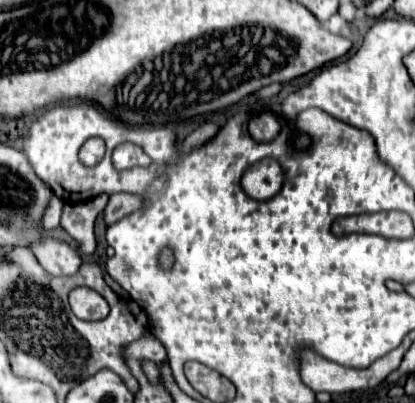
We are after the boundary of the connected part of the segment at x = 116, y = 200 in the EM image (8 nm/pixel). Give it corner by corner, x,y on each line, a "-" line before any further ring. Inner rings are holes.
112,194
106,208
104,208
104,220
106,224
114,224
120,218
126,218
128,214
140,210
144,198
136,196
136,194

